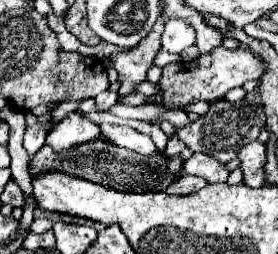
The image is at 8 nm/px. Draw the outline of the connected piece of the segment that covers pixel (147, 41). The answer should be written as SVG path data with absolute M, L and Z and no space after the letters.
M160 18L154 24L152 32L144 40L140 40L140 44L134 46L130 52L110 56L114 68L120 74L120 78L118 78L120 80L120 90L118 90L120 98L136 92L136 86L146 80L146 72L152 66L156 52L160 50L162 30L164 30L164 18Z

